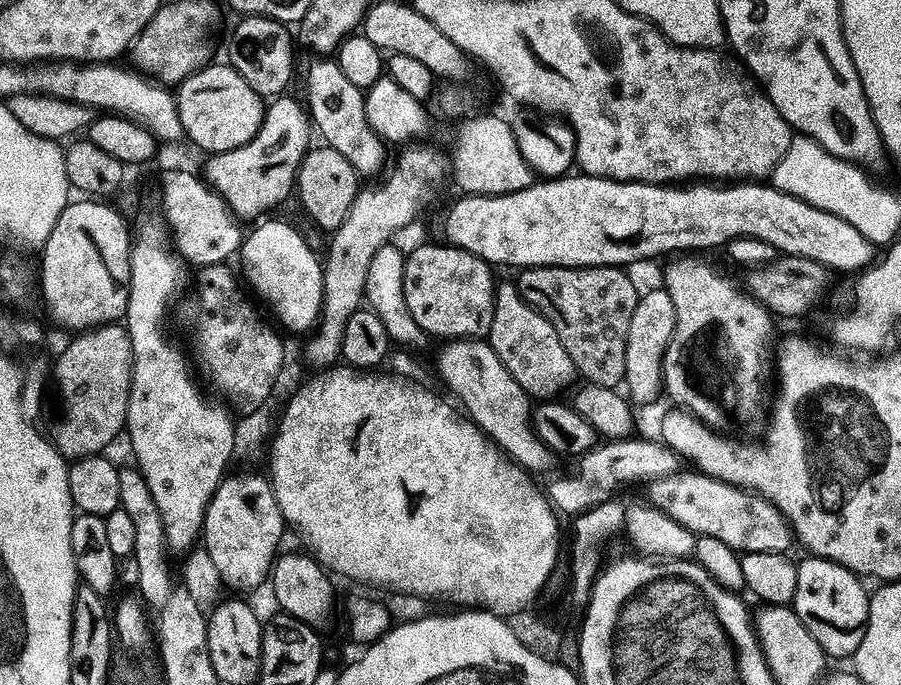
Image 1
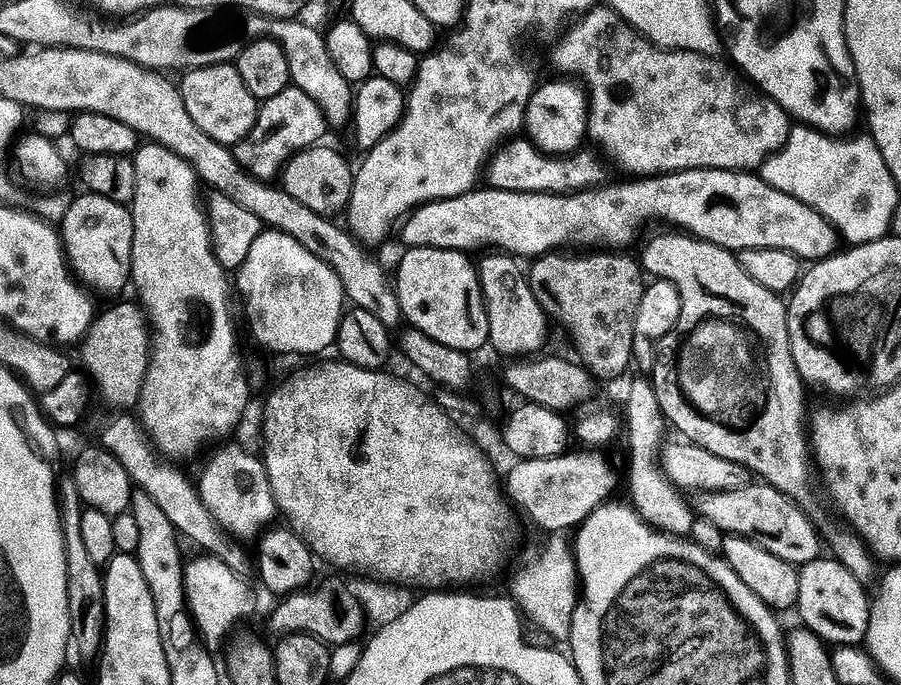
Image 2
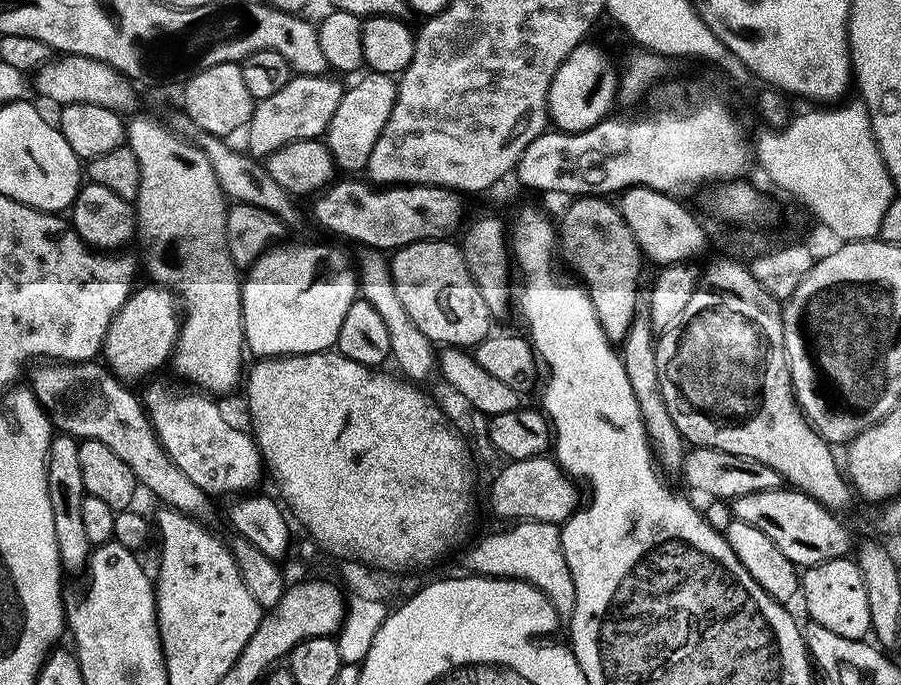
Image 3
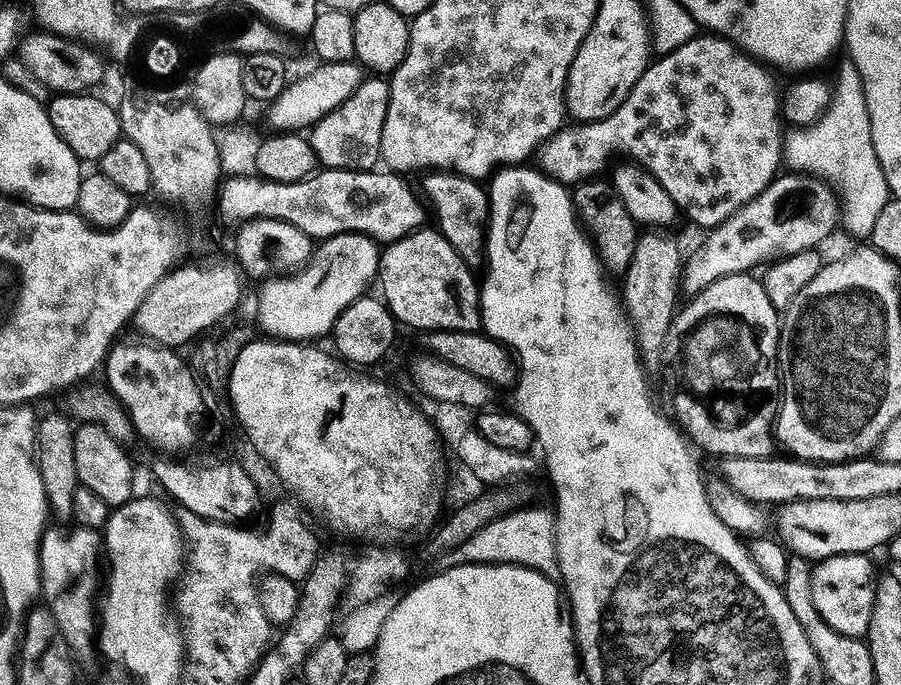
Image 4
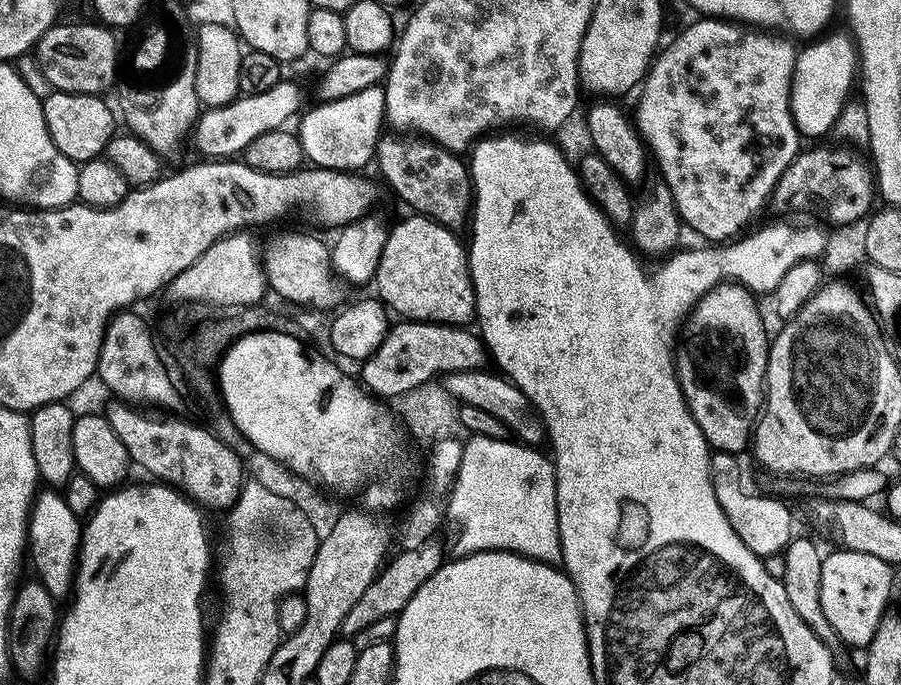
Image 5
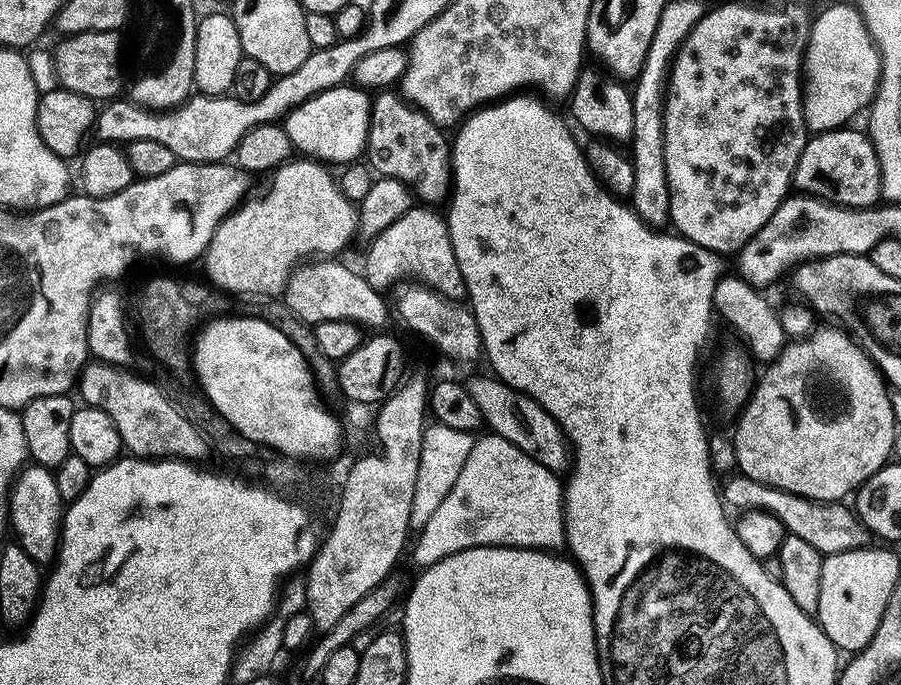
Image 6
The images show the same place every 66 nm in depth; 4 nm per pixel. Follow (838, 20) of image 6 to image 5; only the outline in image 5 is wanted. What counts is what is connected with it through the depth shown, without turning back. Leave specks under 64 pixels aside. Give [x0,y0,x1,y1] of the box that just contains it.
[792,31,861,142]

